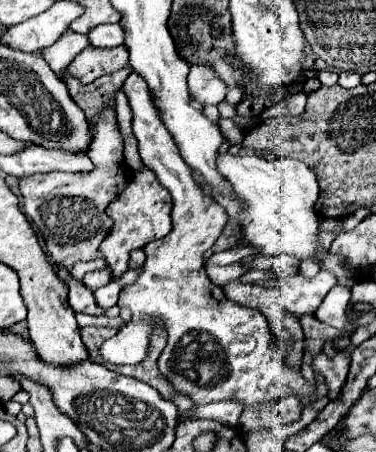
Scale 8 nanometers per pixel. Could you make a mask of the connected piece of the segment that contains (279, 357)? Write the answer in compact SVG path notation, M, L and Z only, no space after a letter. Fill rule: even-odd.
M134 72L124 82L124 90L134 114L132 124L138 138L140 158L156 172L158 182L172 194L174 206L172 232L144 246L148 254L144 268L134 284L124 286L118 298L118 306L132 310L132 322L102 344L104 360L110 364L140 362L146 356L146 344L150 342L150 334L140 334L140 320L150 316L164 318L168 344L158 358L158 370L176 392L192 398L194 404L238 400L244 408L252 408L280 402L290 394L298 398L300 408L314 404L316 386L308 384L298 368L284 362L286 352L278 346L278 338L266 316L258 308L226 300L224 290L210 282L204 270L204 252L208 252L216 236L220 236L228 222L228 214L192 180L190 168L176 152L170 132L150 104L146 80Z

